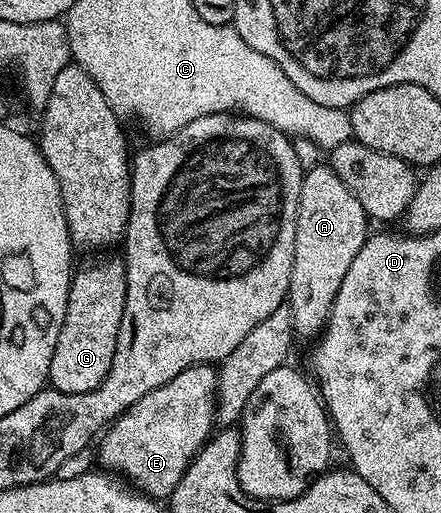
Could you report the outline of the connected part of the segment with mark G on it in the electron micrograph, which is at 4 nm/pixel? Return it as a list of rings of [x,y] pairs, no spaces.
[[[122,256],[91,257],[71,274],[69,299],[65,307],[65,323],[61,335],[57,335],[57,347],[53,347],[53,359],[49,363],[49,385],[58,393],[84,393],[93,391],[109,375],[113,363],[113,351],[117,351],[117,331],[121,327],[121,315],[125,311],[127,294],[127,267]]]

